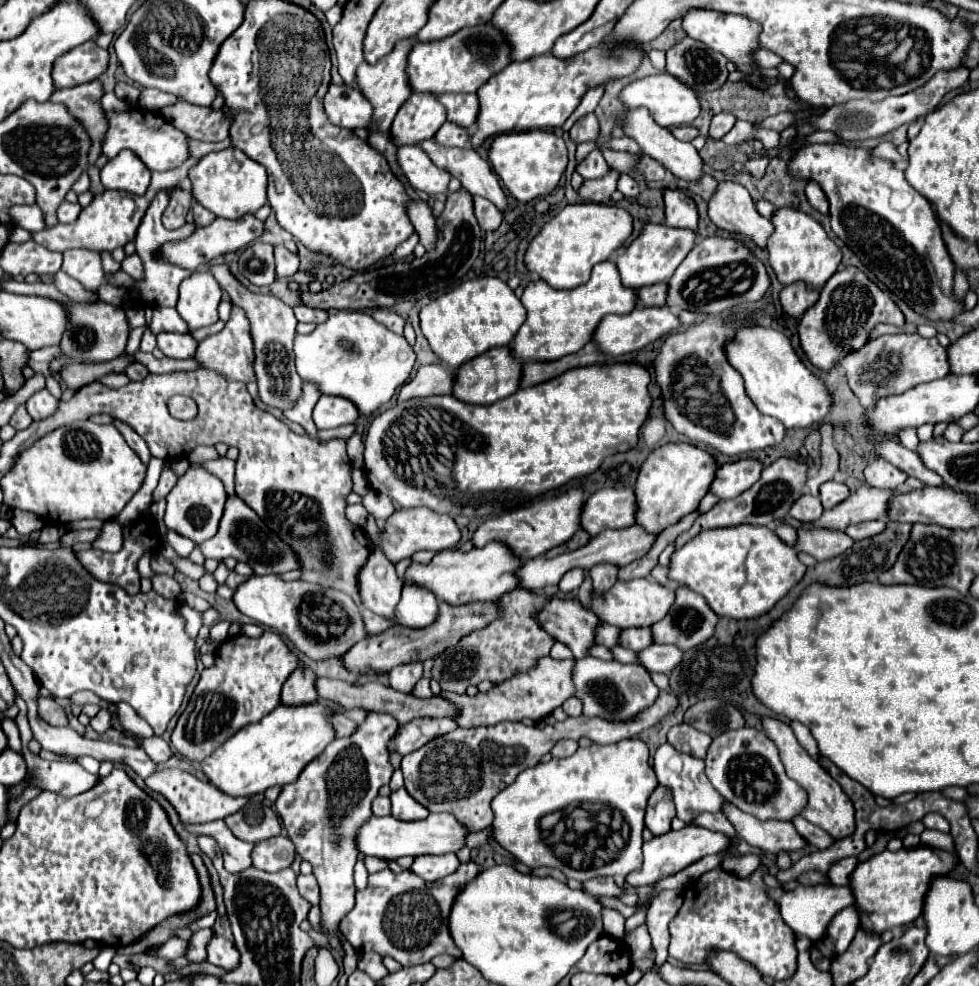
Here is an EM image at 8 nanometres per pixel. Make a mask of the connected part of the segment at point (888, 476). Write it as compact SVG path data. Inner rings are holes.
M875 458L867 468L865 468L865 480L869 486L875 484L903 484L907 478L905 472L901 472L899 468L891 466L887 460L883 458Z

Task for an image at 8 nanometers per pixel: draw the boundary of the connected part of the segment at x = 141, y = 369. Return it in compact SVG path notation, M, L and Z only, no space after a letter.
M134 362L127 367L125 374L131 381L141 381L149 374L149 371L142 363Z

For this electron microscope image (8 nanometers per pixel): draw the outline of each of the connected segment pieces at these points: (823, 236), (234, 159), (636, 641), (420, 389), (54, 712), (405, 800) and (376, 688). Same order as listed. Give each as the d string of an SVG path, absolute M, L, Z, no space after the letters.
M781 208L775 212L771 222L775 226L775 234L767 242L767 252L769 252L769 264L775 270L777 280L783 286L803 282L809 290L823 288L823 284L837 272L841 264L843 254L839 246L827 236L827 232L817 220L799 210Z
M225 148L203 156L201 162L189 170L189 178L193 182L193 198L219 218L237 220L245 214L255 214L267 204L267 170L239 148Z
M647 628L647 630L623 630L619 642L623 648L631 648L633 652L641 652L653 644L653 634L651 634L651 628Z
M437 364L421 366L417 374L405 382L397 394L397 400L411 400L411 398L427 398L427 396L443 396L451 394L451 382L453 372L447 372L445 368Z
M37 696L37 710L45 722L55 724L55 726L67 726L67 714L55 700Z
M399 788L397 792L391 794L391 804L393 816L399 820L425 820L429 816L429 810L425 810L425 806L411 798L405 788Z
M317 678L315 682L317 686L317 694L321 698L327 698L327 700L333 700L337 704L341 704L345 710L349 708L355 708L355 706L361 706L361 708L367 708L367 710L373 710L373 712L385 712L385 714L391 714L399 726L411 722L413 718L419 718L419 716L439 716L439 718L455 718L459 714L459 710L455 708L455 704L451 704L449 700L445 700L443 696L433 696L433 698L415 698L413 694L403 694L403 692L397 692L393 690L391 686L383 686L381 682L367 682L367 684L349 684L349 682L343 682L343 680L331 680L331 678Z

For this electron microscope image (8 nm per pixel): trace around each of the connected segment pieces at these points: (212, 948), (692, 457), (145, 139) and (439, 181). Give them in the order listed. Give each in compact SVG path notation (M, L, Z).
M215 936L211 942L209 942L209 962L215 964L215 966L221 966L225 970L235 970L239 968L239 952L237 948L233 946L233 942L229 942L227 938L221 938L221 936Z
M665 444L653 450L641 466L635 484L637 524L649 534L661 534L667 526L673 526L683 516L695 512L701 498L709 492L715 466L717 464L711 454L691 444Z
M137 108L131 112L107 112L107 116L109 116L109 132L107 132L107 138L103 140L105 156L113 158L121 150L133 150L149 166L151 172L153 170L165 172L165 170L177 168L189 158L189 144L187 144L189 138L181 130L165 122L163 116L143 108Z
M401 146L397 150L397 162L407 176L409 184L417 190L427 192L429 196L447 194L447 186L451 180L451 174L437 166L423 148L419 146Z

